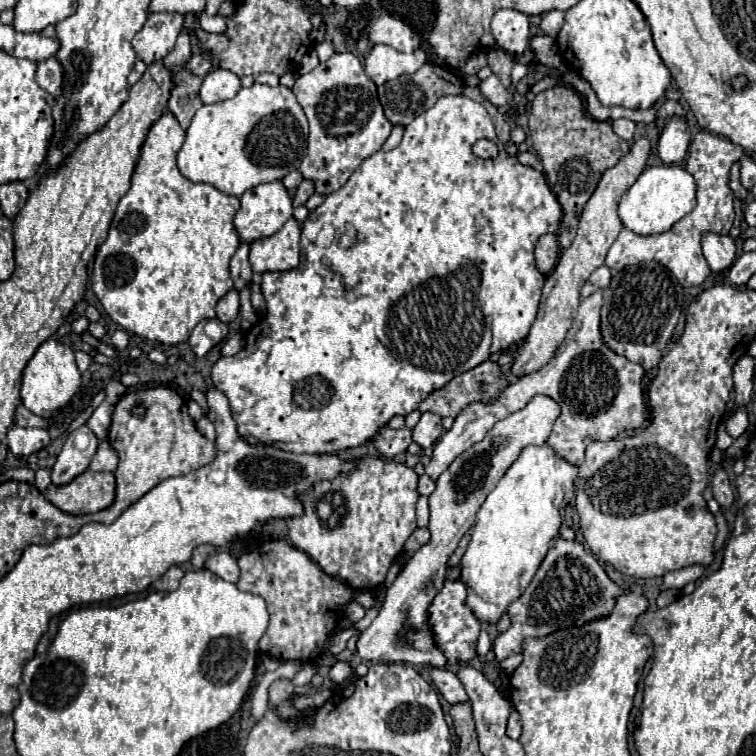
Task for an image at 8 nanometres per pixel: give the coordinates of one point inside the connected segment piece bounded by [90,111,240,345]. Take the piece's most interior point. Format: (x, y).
(164, 265)

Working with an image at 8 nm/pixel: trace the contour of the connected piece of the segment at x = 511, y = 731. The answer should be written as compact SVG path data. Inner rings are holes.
M516 709L510 711L510 717L508 717L508 729L506 729L506 735L510 739L518 739L520 737L520 731L522 731L522 725L520 725L520 715Z

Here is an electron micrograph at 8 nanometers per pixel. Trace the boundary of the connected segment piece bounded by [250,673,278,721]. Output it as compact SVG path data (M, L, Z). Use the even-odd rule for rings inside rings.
M264 673L264 677L260 679L260 683L254 687L250 701L252 701L252 717L258 721L264 717L264 713L268 711L268 685L278 677L278 673Z

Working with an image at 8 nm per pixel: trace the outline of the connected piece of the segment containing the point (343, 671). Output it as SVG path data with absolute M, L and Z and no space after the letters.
M338 661L336 665L330 667L330 673L328 673L328 675L330 675L330 679L332 679L334 683L340 685L340 683L344 683L350 675L354 675L354 669L350 667L348 661Z

